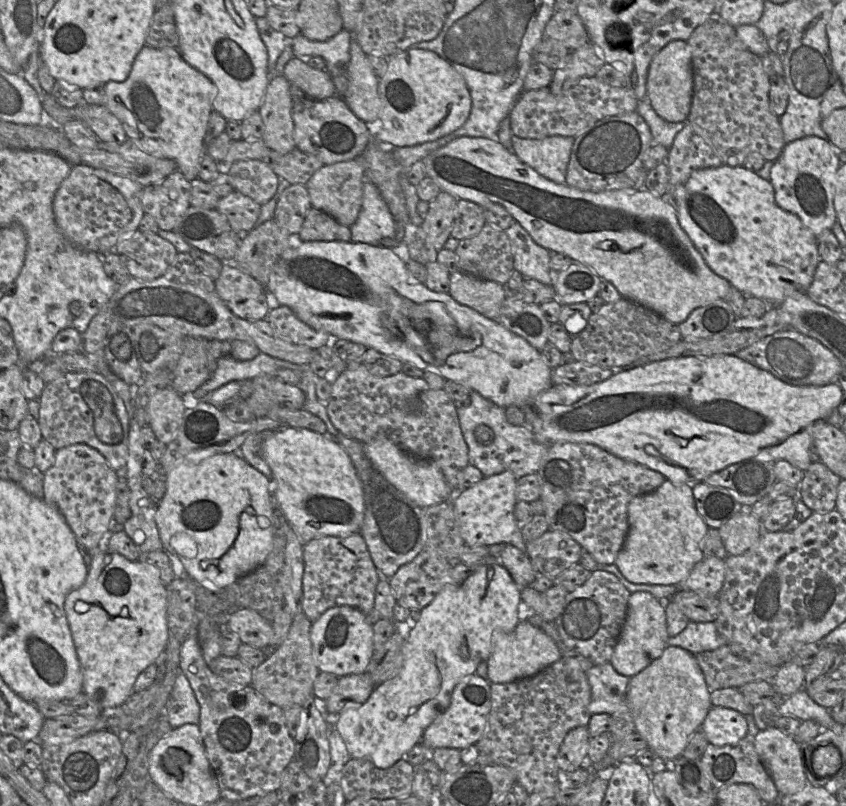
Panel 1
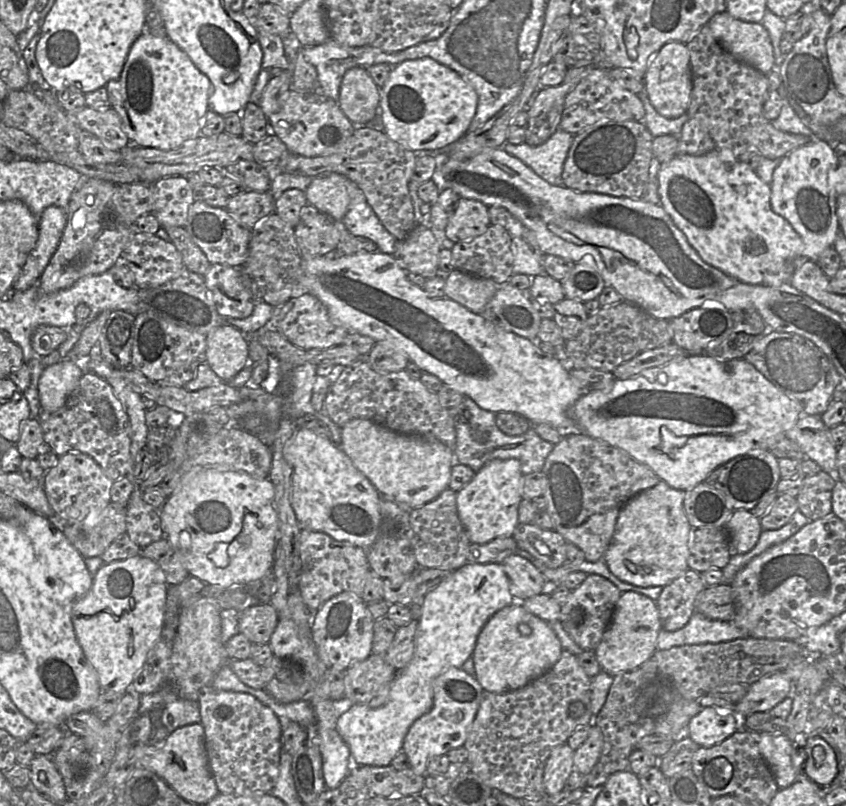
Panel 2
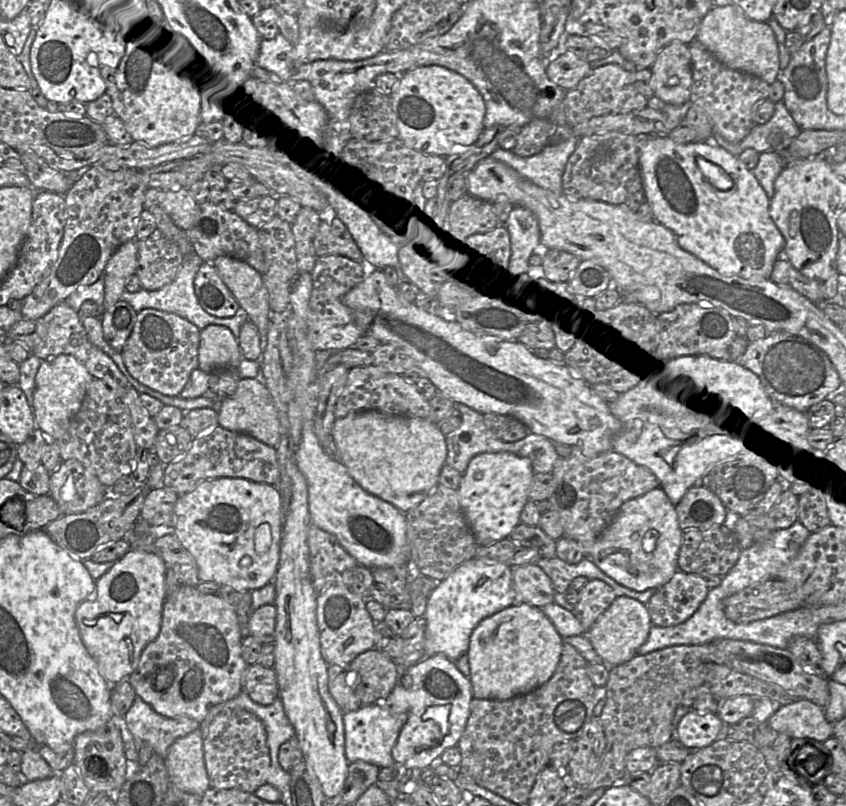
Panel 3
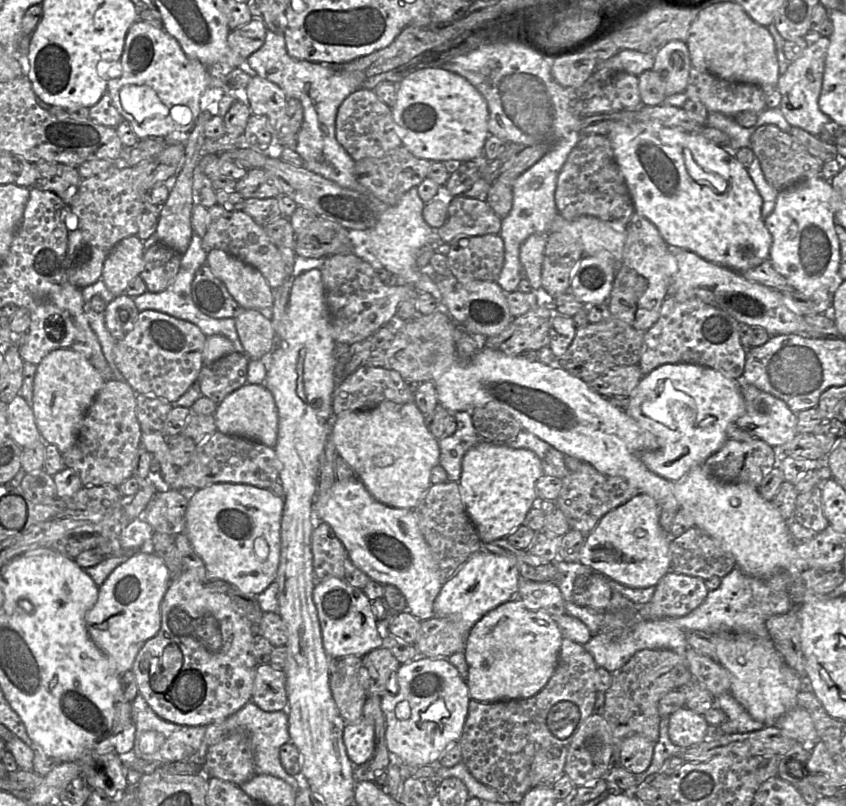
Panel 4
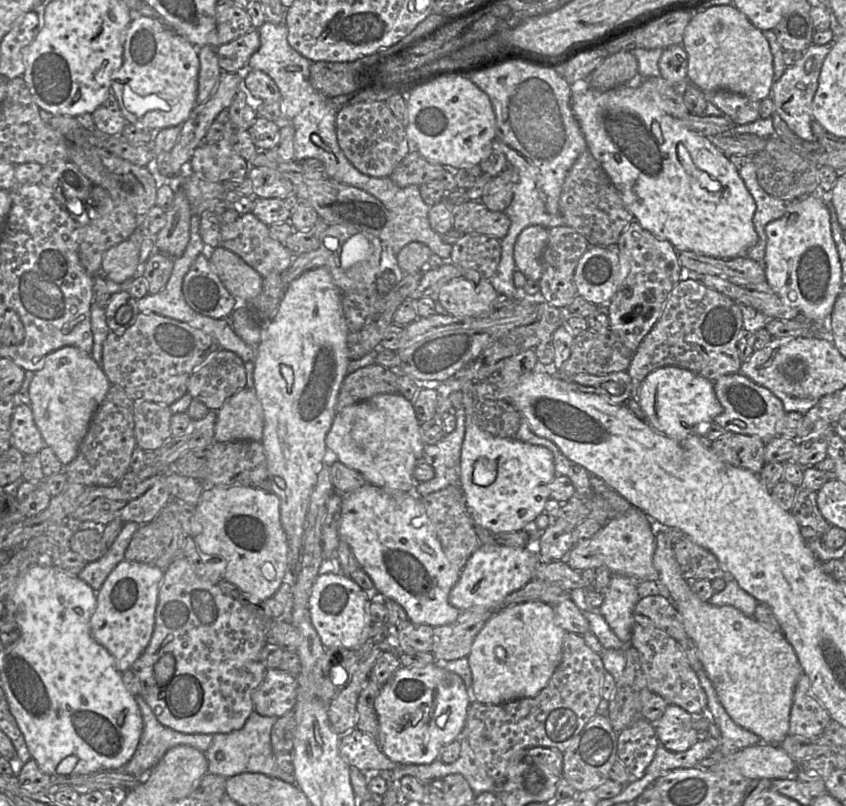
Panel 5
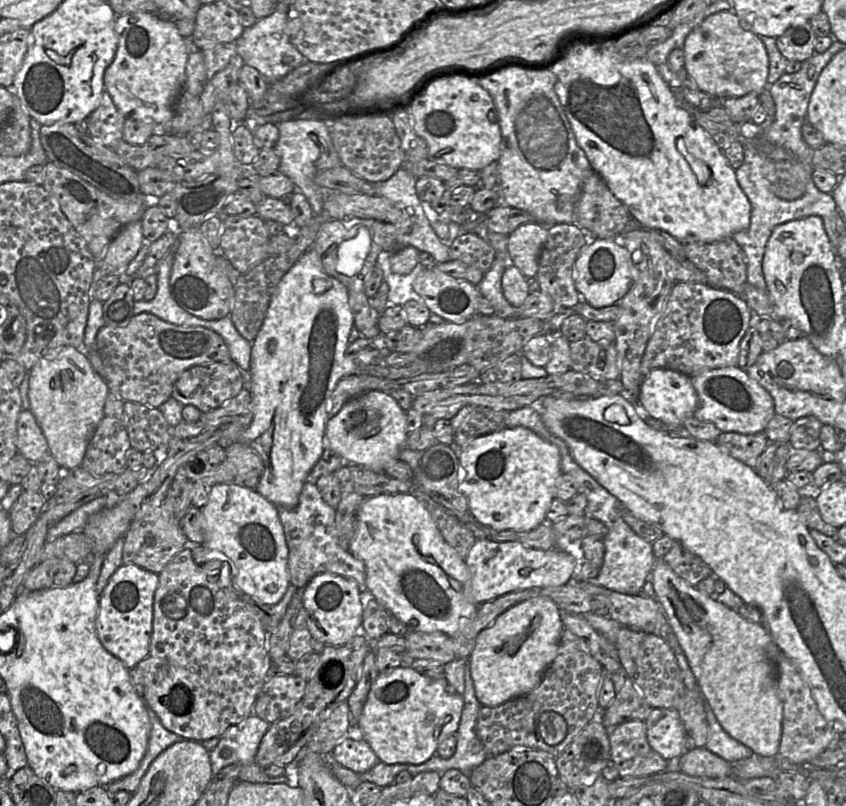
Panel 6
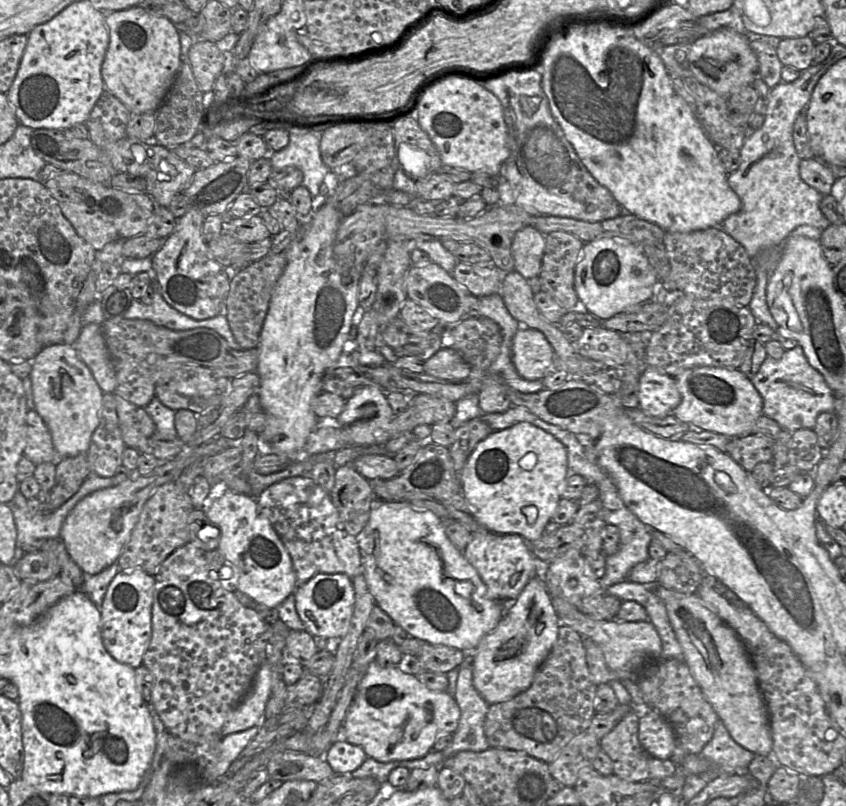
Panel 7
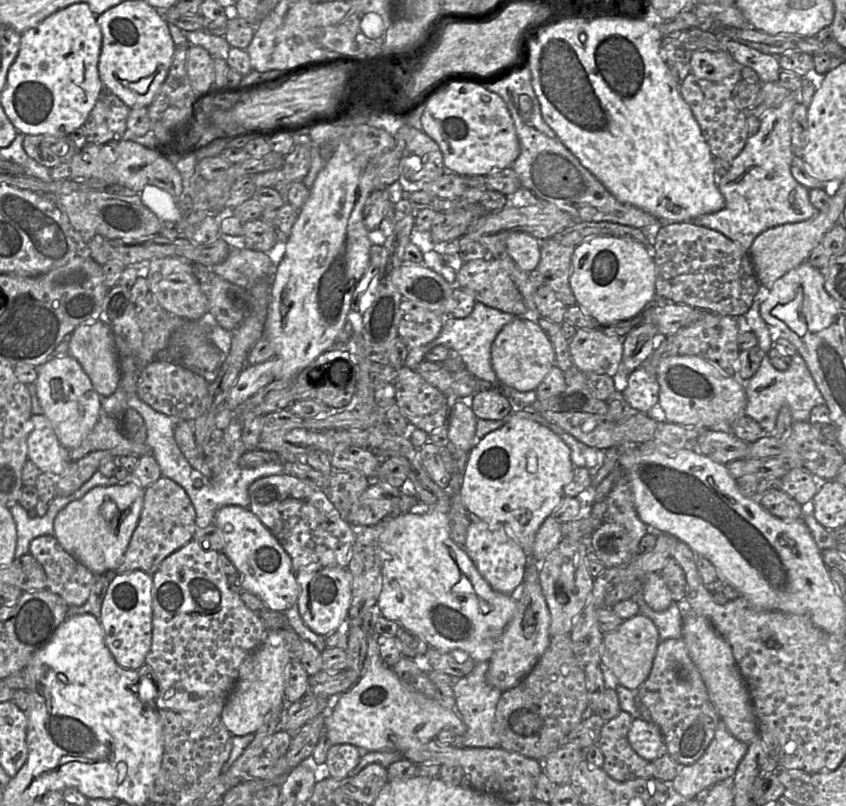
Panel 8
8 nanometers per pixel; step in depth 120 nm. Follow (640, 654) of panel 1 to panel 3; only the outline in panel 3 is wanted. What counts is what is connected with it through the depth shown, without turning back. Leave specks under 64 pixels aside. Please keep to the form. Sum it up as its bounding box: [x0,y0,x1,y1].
[586,596,651,667]

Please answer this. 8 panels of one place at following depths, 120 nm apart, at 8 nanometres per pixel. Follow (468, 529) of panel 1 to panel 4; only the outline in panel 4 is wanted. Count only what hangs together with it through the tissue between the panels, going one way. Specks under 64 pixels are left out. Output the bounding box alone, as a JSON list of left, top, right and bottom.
[460,441,544,543]

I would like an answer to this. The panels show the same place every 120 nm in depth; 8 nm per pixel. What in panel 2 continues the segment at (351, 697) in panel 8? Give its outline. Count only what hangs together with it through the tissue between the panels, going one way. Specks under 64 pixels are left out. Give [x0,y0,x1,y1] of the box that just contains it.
[402,668,483,776]

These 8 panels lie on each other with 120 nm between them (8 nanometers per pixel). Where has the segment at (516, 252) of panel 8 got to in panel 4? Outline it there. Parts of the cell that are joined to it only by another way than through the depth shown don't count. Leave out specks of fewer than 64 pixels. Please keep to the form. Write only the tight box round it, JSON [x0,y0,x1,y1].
[520,234,547,290]

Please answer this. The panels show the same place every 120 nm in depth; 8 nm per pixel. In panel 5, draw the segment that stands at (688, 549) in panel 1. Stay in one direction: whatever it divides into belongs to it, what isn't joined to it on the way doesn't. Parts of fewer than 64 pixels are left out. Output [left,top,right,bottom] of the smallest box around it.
[564,507,655,581]

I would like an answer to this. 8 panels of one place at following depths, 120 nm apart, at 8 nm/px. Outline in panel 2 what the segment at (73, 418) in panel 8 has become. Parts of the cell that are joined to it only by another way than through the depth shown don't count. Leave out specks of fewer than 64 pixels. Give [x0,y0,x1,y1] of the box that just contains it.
[38,359,83,412]

